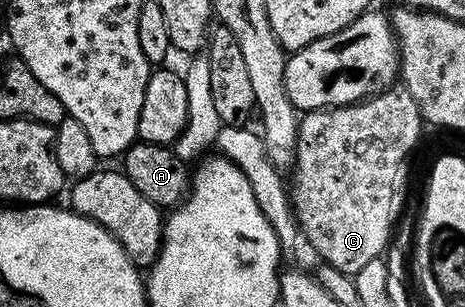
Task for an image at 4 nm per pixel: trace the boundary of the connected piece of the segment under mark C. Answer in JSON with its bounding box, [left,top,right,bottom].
[292,85,424,275]

